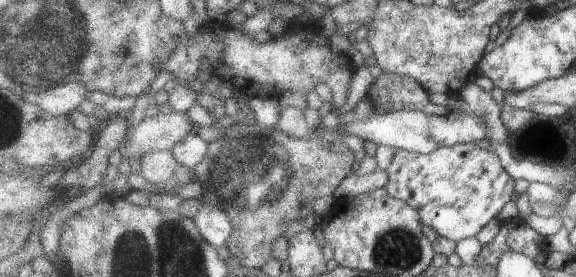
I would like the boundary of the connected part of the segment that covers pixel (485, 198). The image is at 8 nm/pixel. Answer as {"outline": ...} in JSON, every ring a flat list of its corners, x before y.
{"outline":[[474,142,458,144,423,154,410,150,396,150,393,164,388,170,387,190,393,196,407,201,420,211,423,222,432,227,439,235,461,242,477,235,502,213,502,209,512,201,516,193,516,179,508,173,500,156]]}

